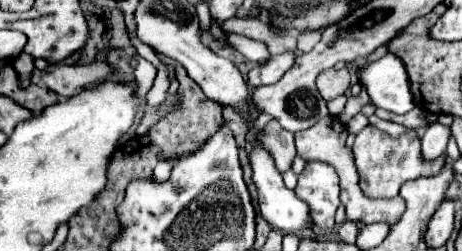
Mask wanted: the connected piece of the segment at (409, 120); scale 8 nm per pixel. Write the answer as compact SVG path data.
M377 108L375 114L377 114L379 118L383 118L383 120L393 120L393 122L403 124L403 126L407 126L407 128L423 128L423 126L429 126L429 120L427 120L427 116L425 116L425 112L423 112L421 108L413 108L411 112L407 112L407 114L403 114L403 116L391 114L391 112L387 112L387 110L379 110L379 108Z

